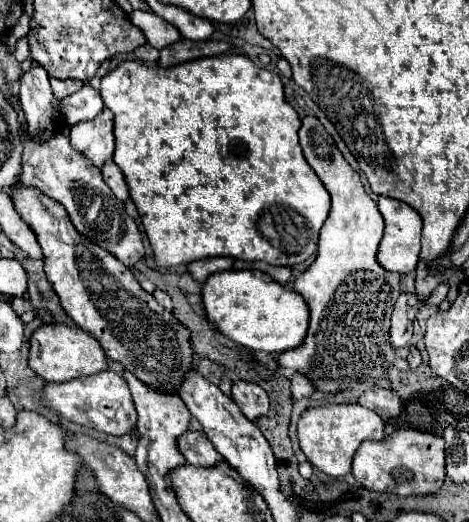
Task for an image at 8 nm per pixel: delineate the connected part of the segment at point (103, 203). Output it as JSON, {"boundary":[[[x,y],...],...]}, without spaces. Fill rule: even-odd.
{"boundary":[[[26,126],[22,128],[24,128],[22,132],[24,154],[22,154],[20,182],[24,186],[38,188],[46,196],[52,196],[52,200],[64,206],[74,228],[80,234],[90,238],[94,244],[100,244],[122,264],[132,268],[144,256],[142,236],[136,222],[124,212],[124,204],[116,200],[116,196],[112,196],[112,190],[102,180],[100,168],[96,168],[88,158],[84,158],[70,146],[68,128],[60,126],[56,130],[56,136],[46,144],[36,144],[34,140],[30,140],[26,134]]]}

